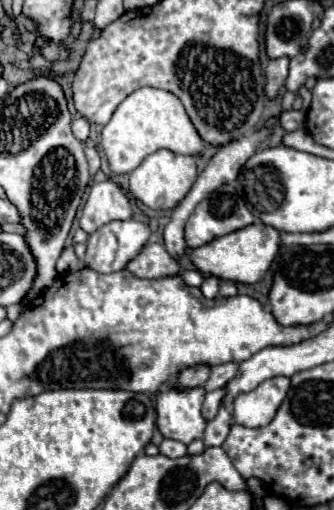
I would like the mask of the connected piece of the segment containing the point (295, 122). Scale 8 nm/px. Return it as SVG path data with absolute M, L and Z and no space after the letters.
M300 110L282 112L282 116L280 116L280 126L282 126L286 132L292 132L292 130L302 128L304 122L306 122L306 114L300 112Z

